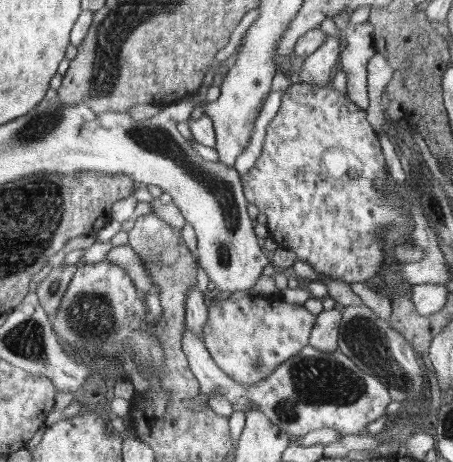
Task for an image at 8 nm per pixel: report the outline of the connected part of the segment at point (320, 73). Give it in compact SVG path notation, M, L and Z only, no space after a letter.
M329 35L327 41L314 54L304 60L300 67L300 83L319 87L330 85L333 67L337 65L337 61L340 61L341 52L343 52L341 42L343 42L341 37Z

